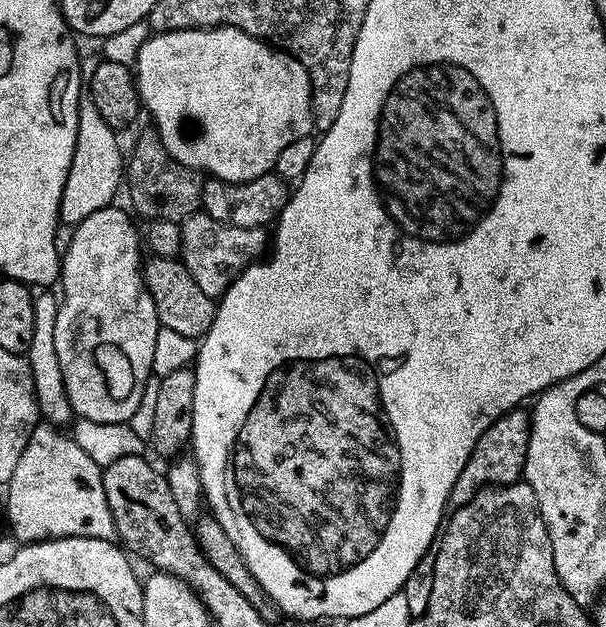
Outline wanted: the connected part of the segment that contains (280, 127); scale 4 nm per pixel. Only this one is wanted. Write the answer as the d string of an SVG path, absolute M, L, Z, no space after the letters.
M217 25L207 29L175 29L169 33L153 32L137 52L134 76L143 112L152 116L152 121L156 124L154 132L166 147L166 151L179 165L184 165L197 174L207 175L217 181L246 183L250 179L258 179L262 175L273 172L278 163L279 153L288 144L294 143L294 139L309 136L314 129L312 124L312 84L308 78L306 67L302 67L302 63L298 59L294 59L284 50L269 45L267 41L262 41L259 37L252 37L246 31L236 29L232 25Z

